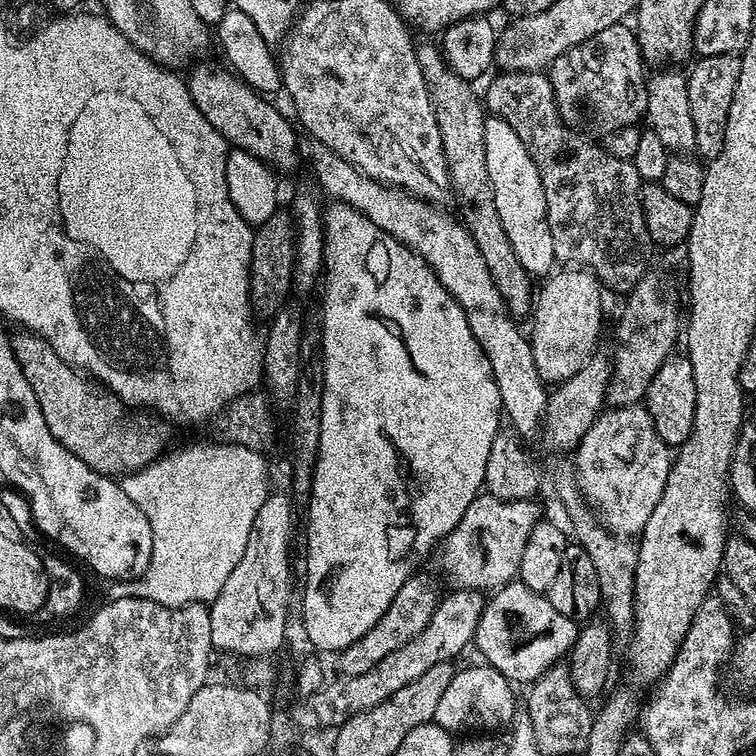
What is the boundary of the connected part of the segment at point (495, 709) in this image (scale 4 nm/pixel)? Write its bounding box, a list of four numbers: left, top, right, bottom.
[434,662,518,734]

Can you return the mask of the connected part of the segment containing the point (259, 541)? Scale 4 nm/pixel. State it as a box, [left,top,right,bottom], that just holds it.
[210,491,296,658]

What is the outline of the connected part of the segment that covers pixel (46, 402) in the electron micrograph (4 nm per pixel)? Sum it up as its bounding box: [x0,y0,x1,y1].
[11,330,173,478]

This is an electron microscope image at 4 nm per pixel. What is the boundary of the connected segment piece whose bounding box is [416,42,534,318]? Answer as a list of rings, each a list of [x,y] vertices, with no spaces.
[[[417,43],[416,57],[422,70],[422,78],[426,82],[426,90],[430,94],[430,102],[434,106],[434,114],[438,118],[438,130],[442,134],[454,200],[460,203],[460,208],[464,211],[463,223],[474,242],[478,242],[478,250],[482,250],[482,258],[486,258],[486,266],[490,266],[490,274],[508,311],[516,318],[524,315],[527,317],[534,308],[534,280],[514,254],[506,238],[506,230],[502,230],[502,218],[498,218],[498,210],[494,206],[490,174],[486,174],[485,105],[478,92],[476,96],[472,89],[475,87],[454,74],[454,70],[448,65],[448,59],[437,45],[435,48],[432,44]]]

